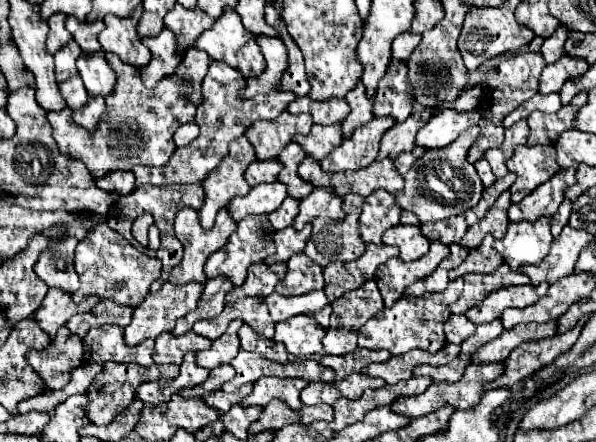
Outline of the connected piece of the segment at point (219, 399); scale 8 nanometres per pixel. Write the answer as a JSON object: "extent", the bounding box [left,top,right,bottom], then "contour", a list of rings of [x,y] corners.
{"extent":[204,384,252,412],"contour":[[[252,384],[250,386],[242,386],[238,392],[234,392],[234,394],[226,394],[224,390],[216,390],[216,392],[210,392],[206,398],[204,398],[204,402],[208,404],[208,406],[212,406],[212,408],[216,408],[216,410],[220,410],[220,412],[228,412],[230,408],[232,408],[232,404],[236,404],[236,402],[240,402],[244,396],[248,396],[252,392]]]}

